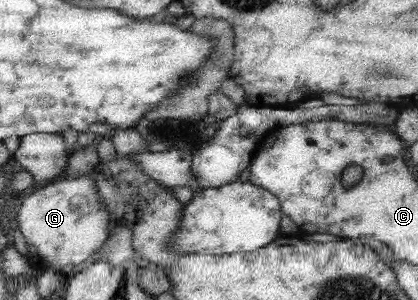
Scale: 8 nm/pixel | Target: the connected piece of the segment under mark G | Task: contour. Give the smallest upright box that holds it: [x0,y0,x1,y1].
[16,175,108,273]

